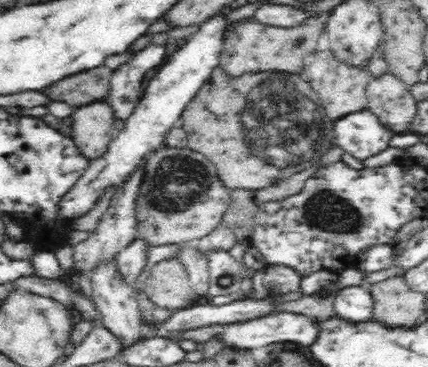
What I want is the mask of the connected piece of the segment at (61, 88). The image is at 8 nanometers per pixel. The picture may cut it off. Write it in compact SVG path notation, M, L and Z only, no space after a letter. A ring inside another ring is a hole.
M107 66L84 70L41 89L53 101L63 101L72 106L83 106L97 100L107 100L112 71Z

